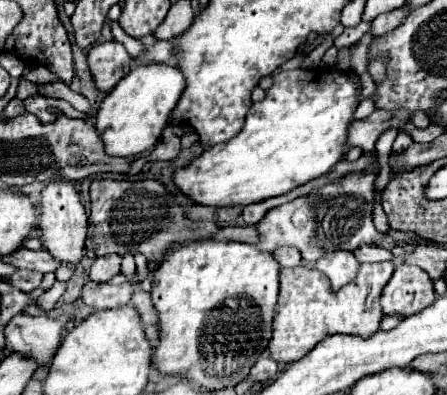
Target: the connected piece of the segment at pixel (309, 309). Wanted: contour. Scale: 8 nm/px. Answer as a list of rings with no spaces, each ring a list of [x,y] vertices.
[[[392,261],[362,263],[358,277],[344,285],[342,289],[334,291],[330,287],[328,277],[318,269],[306,265],[282,269],[280,297],[270,339],[270,355],[278,363],[292,363],[302,359],[306,353],[310,353],[310,349],[314,349],[314,345],[318,345],[318,341],[324,341],[330,335],[336,333],[360,337],[374,335],[384,317],[380,307],[382,289],[386,287],[386,281],[390,281],[392,273],[394,273]]]

